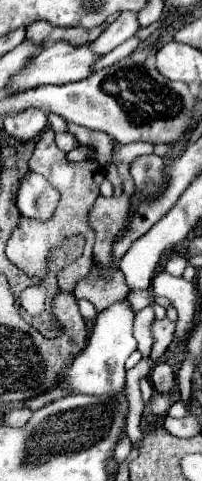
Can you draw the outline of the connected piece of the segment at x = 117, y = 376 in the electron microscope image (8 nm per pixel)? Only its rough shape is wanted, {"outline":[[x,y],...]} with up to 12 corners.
{"outline":[[128,303],[102,311],[88,347],[34,411],[68,393],[120,393],[136,351]]}

